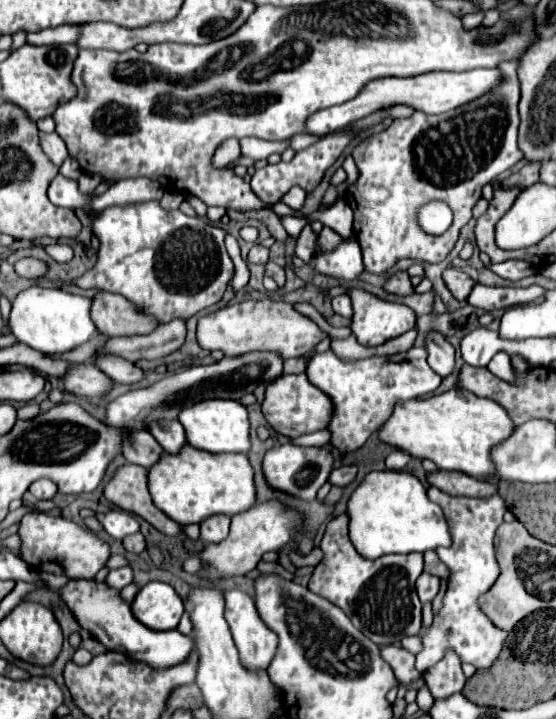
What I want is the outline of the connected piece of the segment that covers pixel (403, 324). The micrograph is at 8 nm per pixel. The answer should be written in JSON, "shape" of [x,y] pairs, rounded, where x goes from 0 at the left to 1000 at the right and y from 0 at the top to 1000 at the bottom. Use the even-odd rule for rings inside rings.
{"shape":[[[642,401],[626,403],[624,409],[635,416],[635,431],[638,431],[628,456],[638,465],[638,470],[646,473],[646,478],[653,478],[653,481],[685,481],[689,476],[696,476],[703,470],[714,470],[714,467],[728,465],[732,459],[739,459],[746,453],[750,439],[728,423],[696,420],[696,417],[685,417],[671,409],[656,406],[656,403],[642,403]]]}

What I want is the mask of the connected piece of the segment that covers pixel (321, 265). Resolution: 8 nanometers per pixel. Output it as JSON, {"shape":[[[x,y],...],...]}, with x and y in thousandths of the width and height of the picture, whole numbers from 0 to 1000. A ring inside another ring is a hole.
{"shape":[[[631,331],[606,342],[599,350],[581,350],[567,353],[556,364],[556,370],[570,373],[581,381],[606,384],[621,392],[638,389],[653,378],[653,364],[649,364],[649,348],[646,339]]]}

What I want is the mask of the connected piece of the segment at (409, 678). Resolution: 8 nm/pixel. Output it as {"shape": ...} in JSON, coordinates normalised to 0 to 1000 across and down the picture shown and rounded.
{"shape":[[[689,898],[689,915],[700,921],[718,949],[732,957],[732,976],[743,976],[750,960],[739,957],[739,951],[757,943],[757,935],[746,929],[746,912],[718,898]]]}

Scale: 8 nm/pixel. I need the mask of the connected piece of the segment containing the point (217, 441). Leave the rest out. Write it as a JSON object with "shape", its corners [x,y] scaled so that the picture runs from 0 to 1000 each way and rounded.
{"shape":[[[362,556],[358,562],[322,573],[318,584],[333,595],[336,618],[369,629],[444,629],[448,615],[448,579],[444,567],[426,556]]]}

